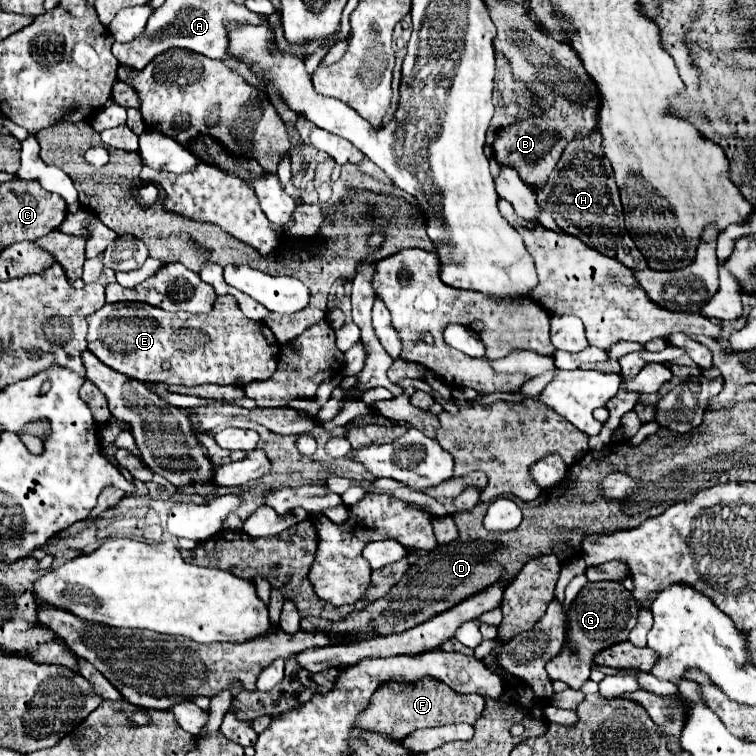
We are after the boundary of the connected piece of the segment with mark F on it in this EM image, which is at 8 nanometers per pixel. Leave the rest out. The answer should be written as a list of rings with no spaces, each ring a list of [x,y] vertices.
[[[420,678],[414,684],[400,684],[400,682],[380,684],[374,696],[370,698],[366,710],[362,710],[358,720],[354,720],[354,728],[358,728],[360,732],[386,734],[392,740],[402,740],[418,728],[436,728],[456,722],[474,724],[480,714],[482,714],[482,696],[458,694],[440,680]]]

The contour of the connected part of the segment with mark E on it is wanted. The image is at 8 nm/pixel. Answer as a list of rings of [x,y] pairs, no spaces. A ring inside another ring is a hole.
[[[218,296],[214,310],[210,314],[190,314],[190,312],[166,312],[150,304],[106,304],[88,318],[88,350],[110,368],[120,374],[132,376],[142,382],[164,382],[164,384],[220,384],[242,388],[250,382],[268,380],[280,358],[280,342],[274,338],[270,328],[262,322],[244,318],[242,310],[232,296]],[[168,362],[170,368],[164,370],[162,364]]]

